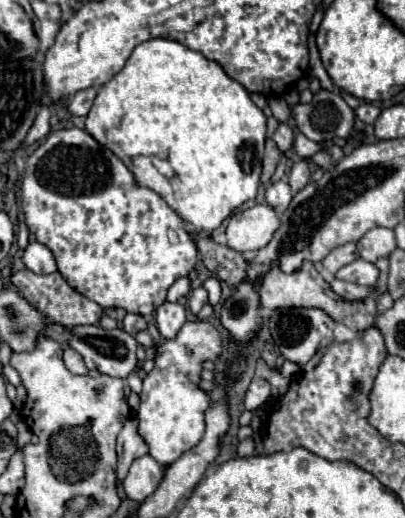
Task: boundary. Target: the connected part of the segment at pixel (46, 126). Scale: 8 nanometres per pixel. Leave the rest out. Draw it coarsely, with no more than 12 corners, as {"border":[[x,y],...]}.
{"border":[[42,105],[24,145],[50,133],[50,107]]}

